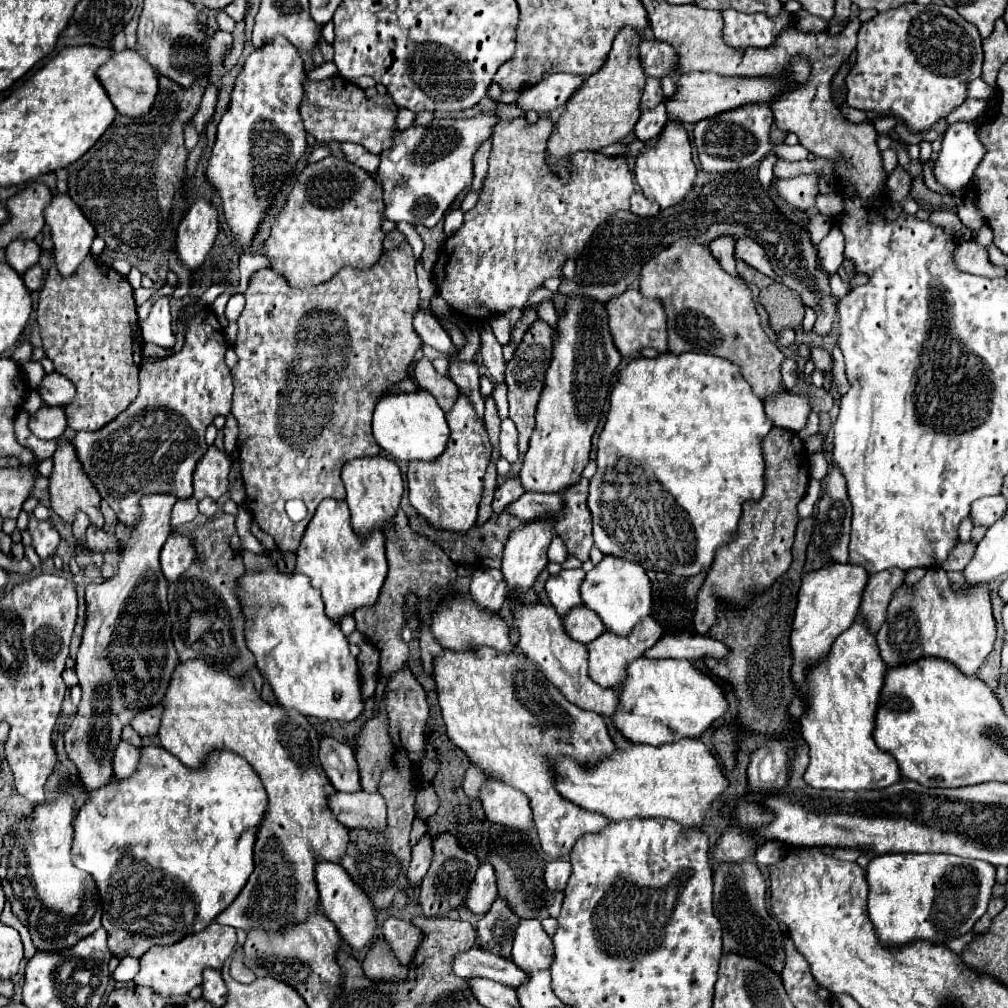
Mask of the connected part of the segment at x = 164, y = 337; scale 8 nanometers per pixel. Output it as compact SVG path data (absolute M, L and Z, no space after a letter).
M162 295L152 303L152 311L150 311L148 319L140 323L140 333L142 333L144 341L156 343L160 347L172 347L174 345L170 297Z

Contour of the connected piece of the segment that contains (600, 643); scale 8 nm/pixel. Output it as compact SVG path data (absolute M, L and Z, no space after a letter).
M644 617L626 637L604 631L600 637L588 643L588 675L600 687L618 687L622 683L622 677L626 677L626 663L644 655L646 647L654 645L658 637L662 637L662 627L652 617Z

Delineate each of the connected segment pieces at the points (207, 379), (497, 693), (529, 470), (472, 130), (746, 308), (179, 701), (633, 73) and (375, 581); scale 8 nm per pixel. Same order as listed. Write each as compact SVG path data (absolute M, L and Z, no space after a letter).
M202 307L188 321L184 347L172 357L148 363L140 369L140 393L130 409L120 413L98 433L76 433L72 437L84 471L98 489L100 497L106 499L116 511L120 523L130 527L134 521L138 521L138 501L146 493L174 493L178 499L192 497L194 467L208 449L204 443L204 431L216 415L228 415L232 407L232 375L224 363L226 349L226 337L214 309Z
M474 647L474 649L442 649L438 657L434 657L434 681L438 691L438 703L442 709L442 717L446 723L448 737L464 749L474 765L478 765L484 773L494 773L500 781L522 789L528 795L534 823L538 829L538 837L542 849L554 857L570 855L574 843L590 833L600 831L608 825L608 819L598 813L588 813L578 805L560 797L554 789L554 775L548 769L548 763L554 761L558 755L568 755L582 765L594 765L602 755L614 753L616 745L608 735L606 721L598 717L598 713L582 711L580 707L572 705L534 665L520 649L512 653L502 653L492 647Z
M584 295L568 297L564 315L558 317L552 361L546 369L544 389L536 407L536 427L520 471L524 491L560 493L578 483L590 461L590 439L610 391L612 371L618 367L620 359L622 355L608 327L606 305Z
M482 113L472 119L434 119L428 127L412 123L406 131L398 131L394 145L382 151L380 167L374 175L384 191L384 219L434 227L456 195L470 187L472 155L478 143L492 135L496 121L496 115Z
M676 239L672 245L662 249L658 257L650 259L642 267L640 291L644 297L660 297L664 301L664 309L668 317L668 341L670 341L672 353L698 351L698 353L710 353L710 355L728 359L730 363L740 367L744 379L750 383L752 391L758 397L766 399L770 395L784 391L780 383L780 363L784 355L766 337L760 325L760 317L754 309L748 285L740 277L726 275L726 271L722 271L718 261L712 257L708 245L702 245L696 239Z
M198 659L180 661L176 665L168 691L162 699L162 709L164 711L158 739L166 751L176 755L188 767L200 767L202 759L212 749L230 749L252 765L252 769L262 779L264 789L268 791L268 815L258 831L258 839L254 845L256 869L236 901L216 917L216 923L250 931L252 927L282 929L290 923L304 921L306 913L318 905L318 889L314 881L316 857L320 855L324 859L340 863L340 857L348 845L348 829L342 827L342 823L334 817L334 813L330 813L330 807L326 805L326 797L336 789L330 785L320 765L316 729L298 711L284 711L280 705L264 703L250 679L232 677L226 671L214 671Z
M632 27L620 29L614 39L614 47L606 65L594 75L590 75L582 87L566 101L566 111L554 123L552 135L548 139L550 165L556 167L562 181L568 181L568 161L562 161L568 153L574 151L596 151L600 147L612 145L632 133L634 121L640 117L640 97L646 85L646 73L640 65L638 47L642 41L642 33L636 33Z
M328 497L318 505L298 549L296 571L310 577L310 585L322 591L324 609L330 619L336 621L360 607L374 605L388 569L384 541L386 537L380 529L374 529L368 539L356 535L350 525L350 511L344 499Z

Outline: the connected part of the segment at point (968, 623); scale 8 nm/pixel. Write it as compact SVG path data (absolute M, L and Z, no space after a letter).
M930 567L922 581L908 587L906 583L894 593L886 621L876 633L880 655L886 665L904 665L920 657L940 657L954 663L964 675L976 675L986 661L996 639L996 623L990 609L990 591L986 583L952 589L942 567Z

